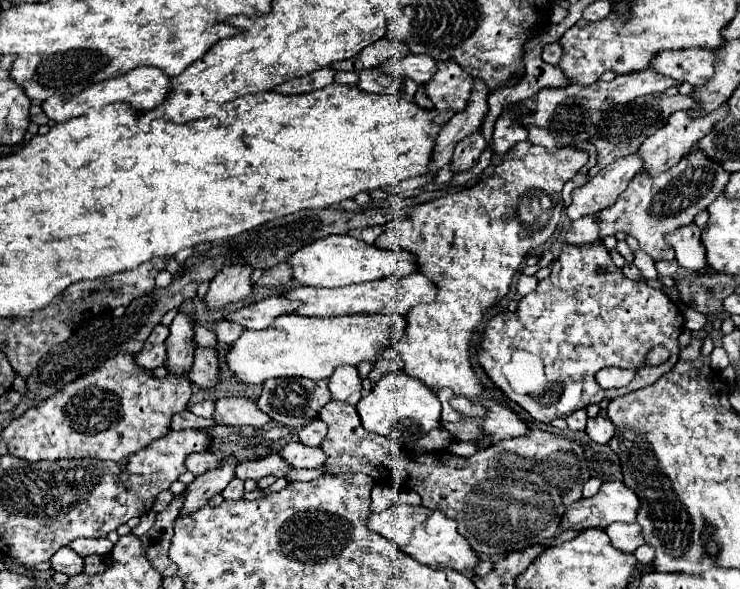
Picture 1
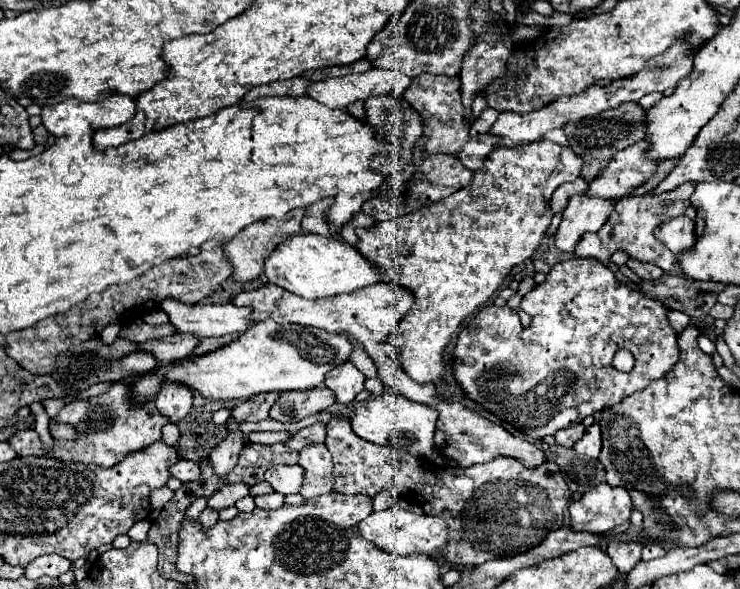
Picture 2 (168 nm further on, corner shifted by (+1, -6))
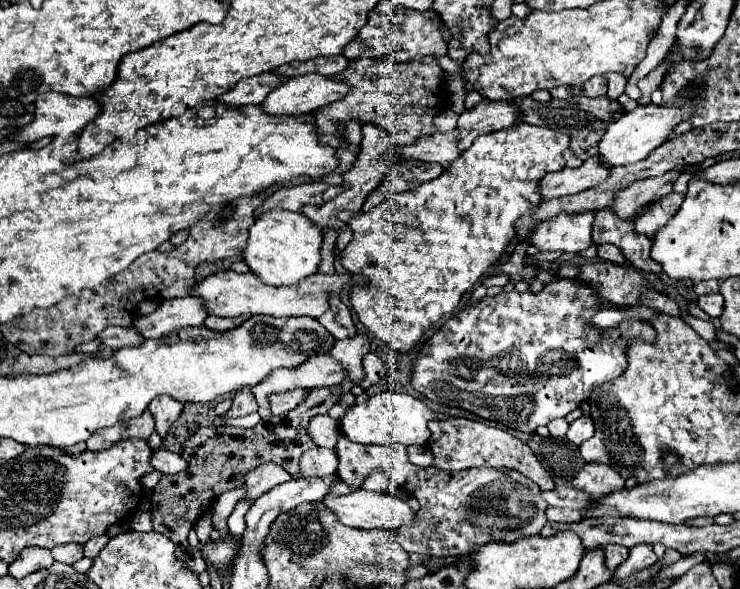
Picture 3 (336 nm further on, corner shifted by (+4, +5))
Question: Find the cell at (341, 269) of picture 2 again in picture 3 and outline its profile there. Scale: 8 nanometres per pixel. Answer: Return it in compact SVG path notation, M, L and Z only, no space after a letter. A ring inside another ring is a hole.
M275 208L255 218L255 224L249 228L247 246L243 248L241 258L263 284L289 286L311 274L317 274L317 266L321 262L321 244L323 232L301 212Z

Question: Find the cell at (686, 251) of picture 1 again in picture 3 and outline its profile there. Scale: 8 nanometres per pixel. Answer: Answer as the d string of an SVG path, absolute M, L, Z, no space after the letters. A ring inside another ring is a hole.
M671 192L659 200L655 200L645 212L637 214L633 224L635 224L635 232L637 234L645 234L647 238L655 236L655 232L667 224L671 220L671 216L675 216L675 212L679 210L681 202L683 202L683 194Z

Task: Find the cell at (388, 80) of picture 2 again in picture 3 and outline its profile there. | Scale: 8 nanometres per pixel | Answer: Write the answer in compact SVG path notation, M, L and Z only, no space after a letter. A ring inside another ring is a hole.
M307 74L283 80L263 102L263 112L271 116L301 116L315 112L347 94L347 84L329 76Z

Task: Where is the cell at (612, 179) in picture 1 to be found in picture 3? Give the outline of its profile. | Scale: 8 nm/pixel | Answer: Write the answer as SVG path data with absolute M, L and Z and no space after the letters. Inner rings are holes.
M595 212L583 216L555 216L555 220L549 220L535 230L531 246L539 252L583 252L593 244L593 218Z

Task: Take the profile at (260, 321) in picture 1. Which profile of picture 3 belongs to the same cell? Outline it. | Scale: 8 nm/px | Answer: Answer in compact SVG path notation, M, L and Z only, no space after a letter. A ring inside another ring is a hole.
M195 296L163 300L159 308L147 316L139 316L133 322L133 328L141 338L159 338L173 330L187 326L203 326L207 312L201 306L201 300Z

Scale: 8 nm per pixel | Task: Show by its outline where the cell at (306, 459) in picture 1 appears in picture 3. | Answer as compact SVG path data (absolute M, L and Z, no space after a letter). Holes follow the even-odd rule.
M261 464L245 474L245 482L243 482L247 490L245 500L255 502L259 496L269 492L273 486L283 484L287 480L291 480L291 476L287 476L287 472L283 472L283 468L279 468L277 464Z

